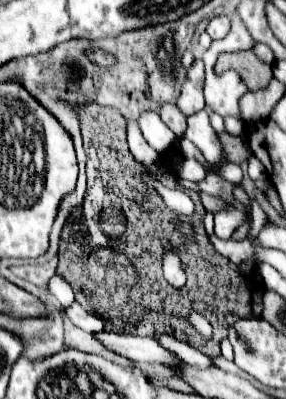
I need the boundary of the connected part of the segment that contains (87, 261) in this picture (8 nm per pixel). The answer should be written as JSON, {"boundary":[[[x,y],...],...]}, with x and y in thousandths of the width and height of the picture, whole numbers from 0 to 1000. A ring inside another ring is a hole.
{"boundary":[[[290,256],[262,276],[283,306],[283,341],[290,341],[290,366],[304,386],[304,486],[297,486],[290,511],[241,541],[234,566],[220,566],[213,576],[199,687],[220,692],[248,712],[262,732],[262,752],[304,782],[346,792],[367,807],[367,827],[388,827],[409,837],[486,837],[486,842],[577,832],[577,837],[612,842],[619,852],[640,852],[682,867],[689,877],[717,887],[766,887],[766,862],[780,847],[794,847],[794,817],[836,797],[857,797],[864,777],[899,777],[899,757],[913,752],[913,737],[927,727],[920,702],[899,682],[899,667],[885,667],[878,657],[857,657],[836,667],[808,662],[745,622],[710,571],[717,521],[696,496],[682,496],[682,521],[703,521],[703,556],[689,561],[689,612],[647,607],[605,566],[605,546],[619,541],[577,516],[577,506],[542,476],[514,471],[493,456],[493,436],[521,431],[521,421],[486,411],[451,381],[451,366],[437,351],[437,296],[395,271],[339,266],[318,256]],[[577,627],[605,627],[633,647],[640,677],[654,687],[654,707],[633,727],[591,717],[570,697],[563,667],[570,667]],[[668,772],[724,792],[724,802],[738,807],[745,817],[738,852],[710,847],[661,812]]]}

